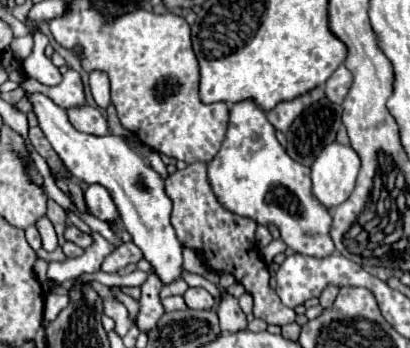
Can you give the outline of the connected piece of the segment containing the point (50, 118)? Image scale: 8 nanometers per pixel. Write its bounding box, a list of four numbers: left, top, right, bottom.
[27,92,181,284]

